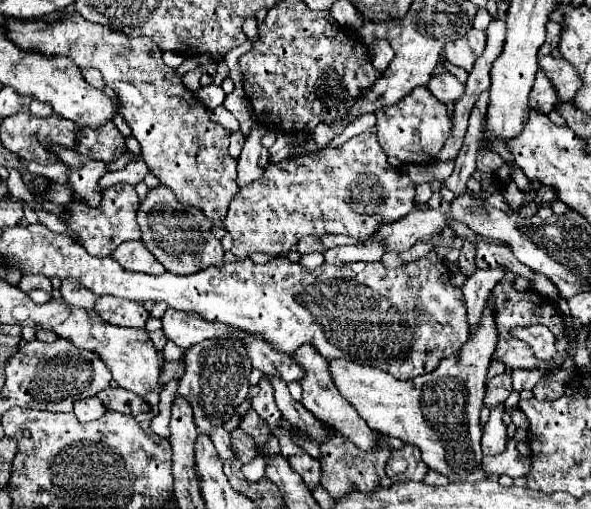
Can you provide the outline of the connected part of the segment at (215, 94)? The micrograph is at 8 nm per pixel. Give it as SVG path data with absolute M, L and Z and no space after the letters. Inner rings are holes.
M213 83L211 85L205 85L205 87L199 87L195 91L195 97L203 103L205 109L215 109L215 107L223 105L223 101L225 101L223 89L217 87L217 85L213 85Z

